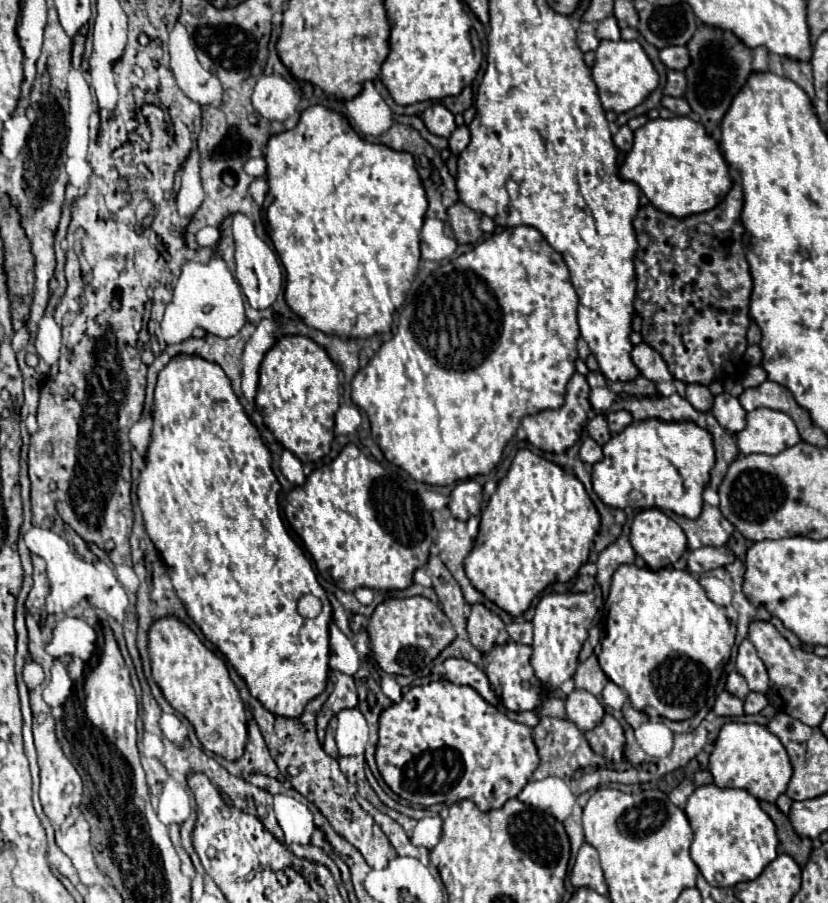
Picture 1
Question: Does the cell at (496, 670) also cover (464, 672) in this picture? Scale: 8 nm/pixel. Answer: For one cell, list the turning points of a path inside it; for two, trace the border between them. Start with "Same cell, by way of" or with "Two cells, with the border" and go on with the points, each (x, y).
Two cells, with the border (483, 667), (491, 689), (495, 692), (504, 710)

